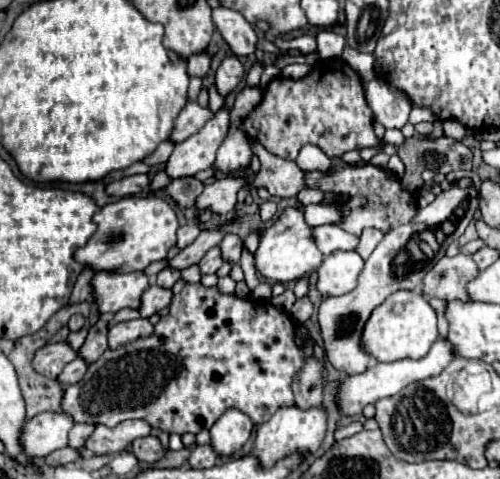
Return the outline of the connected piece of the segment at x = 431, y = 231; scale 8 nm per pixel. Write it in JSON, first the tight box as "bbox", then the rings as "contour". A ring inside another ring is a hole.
{"bbox":[319,183,479,375],"contour":[[[451,183],[447,191],[441,191],[435,201],[423,209],[419,209],[413,223],[395,227],[389,231],[371,257],[365,261],[365,267],[359,275],[357,287],[339,297],[327,297],[319,307],[319,325],[325,345],[327,361],[343,375],[359,375],[367,369],[369,355],[361,347],[361,331],[371,311],[381,305],[391,293],[399,289],[413,291],[421,285],[421,279],[427,271],[445,255],[451,241],[457,241],[465,227],[471,223],[473,213],[477,211],[479,197],[477,187],[471,185],[467,189]]]}

